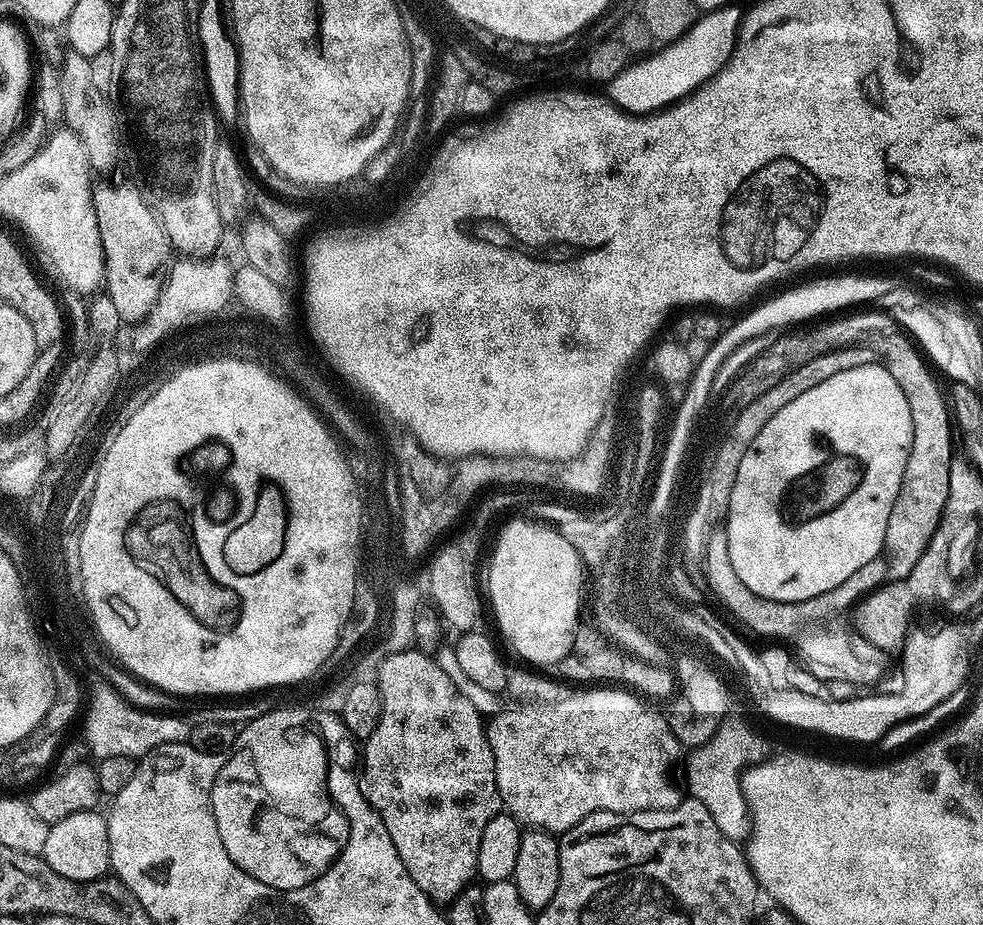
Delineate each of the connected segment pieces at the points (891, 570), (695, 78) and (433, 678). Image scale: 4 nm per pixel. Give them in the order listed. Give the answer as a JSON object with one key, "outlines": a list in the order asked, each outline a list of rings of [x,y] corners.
{"outlines":[[[[916,448],[906,458],[906,470],[902,478],[902,486],[898,490],[898,498],[894,498],[894,510],[890,514],[890,522],[886,522],[886,538],[884,549],[873,560],[866,562],[862,570],[850,574],[840,592],[836,592],[836,600],[848,600],[848,604],[840,604],[836,608],[836,616],[844,609],[850,612],[856,605],[884,584],[895,580],[907,581],[917,571],[920,559],[925,559],[928,544],[934,538],[934,530],[938,530],[938,522],[942,518],[942,510],[946,506],[946,498],[950,494],[950,468],[953,456],[932,456],[931,448]]],[[[736,4],[703,13],[682,38],[630,64],[609,81],[606,90],[612,103],[630,114],[647,114],[669,107],[697,90],[732,56],[743,13]]],[[[419,650],[389,651],[388,657],[376,671],[374,683],[380,692],[382,710],[374,734],[370,734],[370,738],[363,741],[362,744],[362,767],[358,772],[360,788],[364,792],[366,802],[375,810],[378,818],[382,818],[382,822],[386,826],[386,834],[390,834],[390,842],[394,842],[394,850],[398,850],[398,858],[402,858],[402,866],[406,866],[410,878],[414,878],[414,882],[418,882],[420,889],[433,902],[444,906],[454,899],[463,888],[473,883],[474,877],[477,875],[476,863],[478,862],[478,845],[482,843],[482,830],[486,830],[486,822],[490,822],[490,818],[494,818],[502,811],[500,791],[496,785],[494,750],[488,741],[486,720],[478,710],[474,710],[470,698],[466,698],[466,694],[462,694],[458,690],[458,686],[454,686],[454,682],[450,682],[450,678],[446,678],[442,666],[438,666],[435,658],[427,652]]]]}

